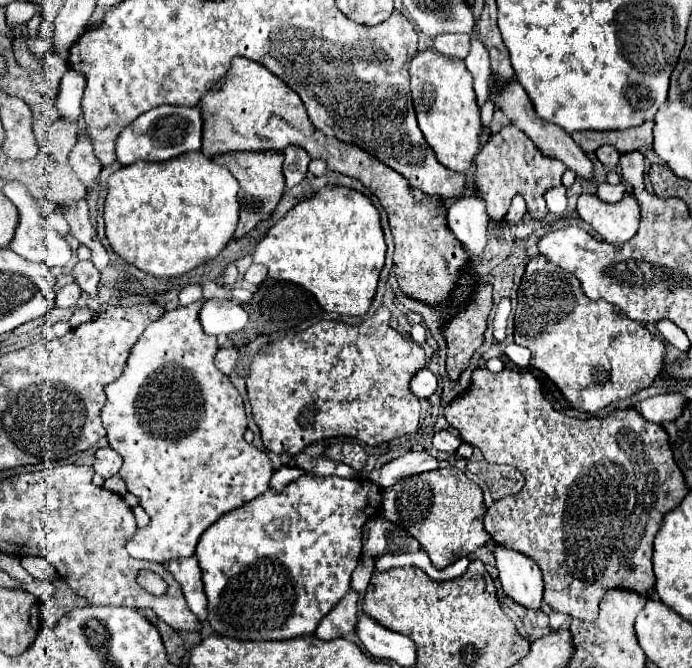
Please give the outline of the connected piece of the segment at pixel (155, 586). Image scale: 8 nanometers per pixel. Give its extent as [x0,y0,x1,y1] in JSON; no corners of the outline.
[138,570,166,594]

